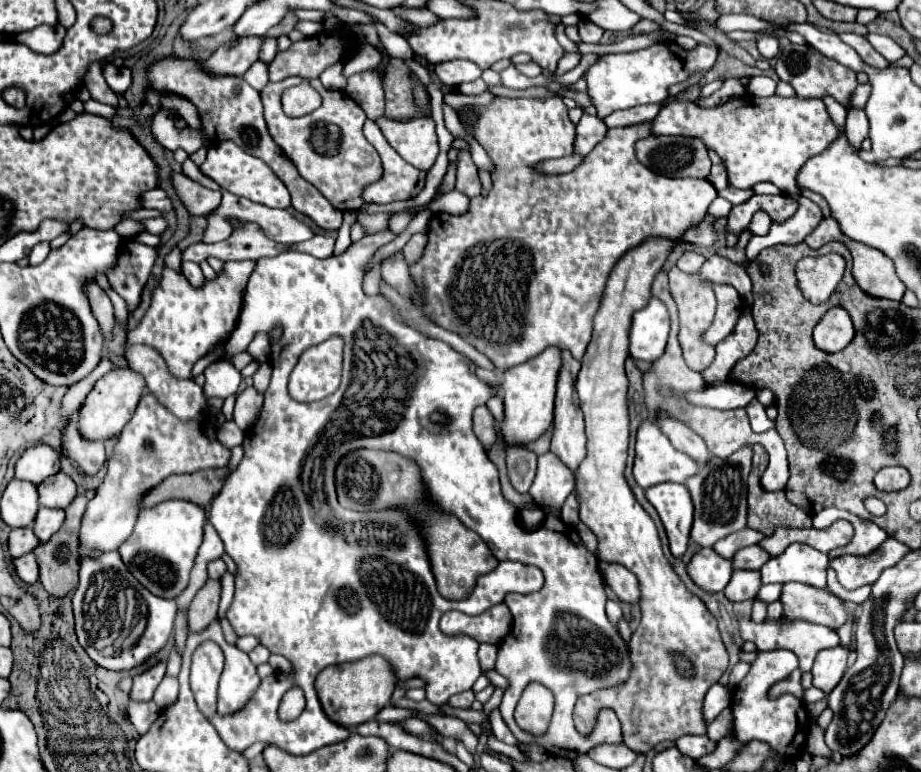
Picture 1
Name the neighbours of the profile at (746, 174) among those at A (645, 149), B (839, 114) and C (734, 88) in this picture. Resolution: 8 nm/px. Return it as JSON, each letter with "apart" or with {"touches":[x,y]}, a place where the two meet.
{"A":{"touches":[683,136]},"B":{"touches":[830,115]},"C":{"touches":[719,103]}}

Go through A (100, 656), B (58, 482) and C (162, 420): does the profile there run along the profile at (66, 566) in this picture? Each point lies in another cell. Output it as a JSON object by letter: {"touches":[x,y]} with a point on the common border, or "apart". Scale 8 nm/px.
{"A":{"touches":[78,574]},"B":{"touches":[73,499]},"C":{"touches":[81,521]}}

